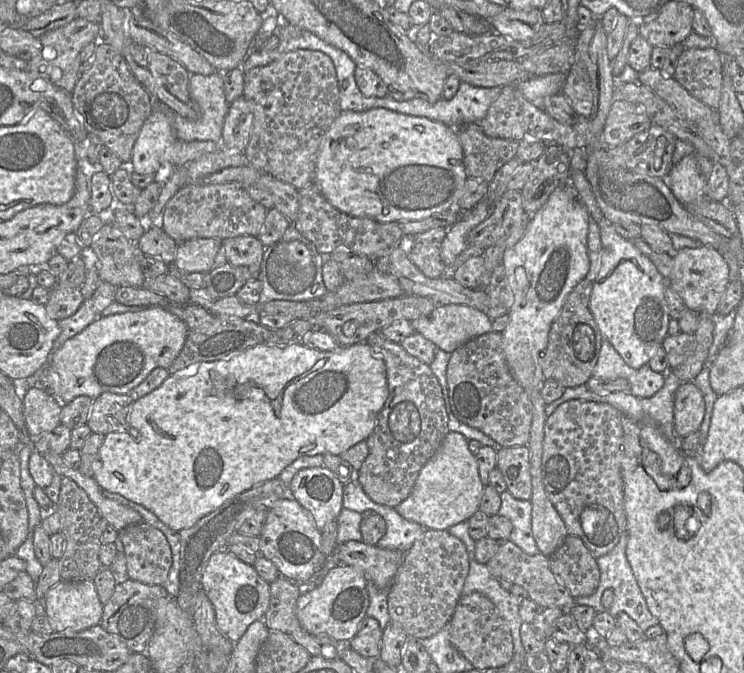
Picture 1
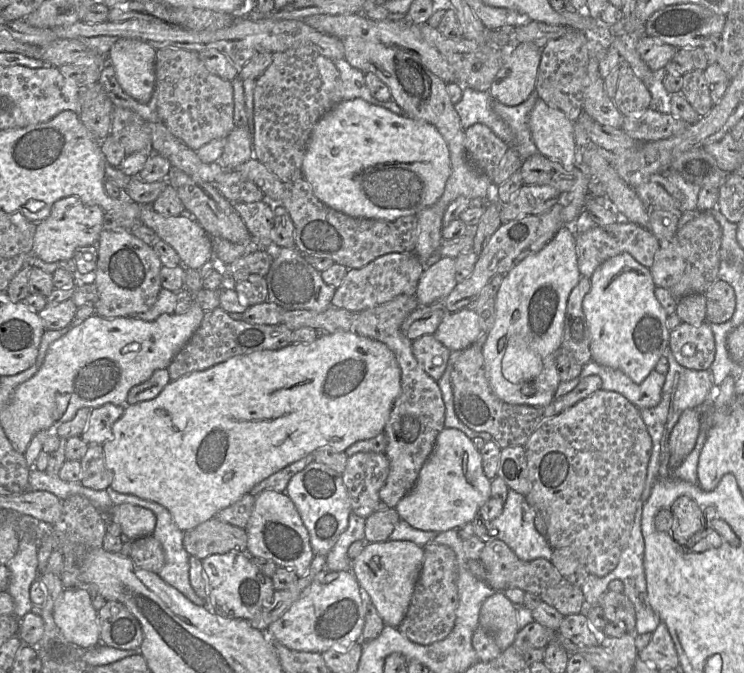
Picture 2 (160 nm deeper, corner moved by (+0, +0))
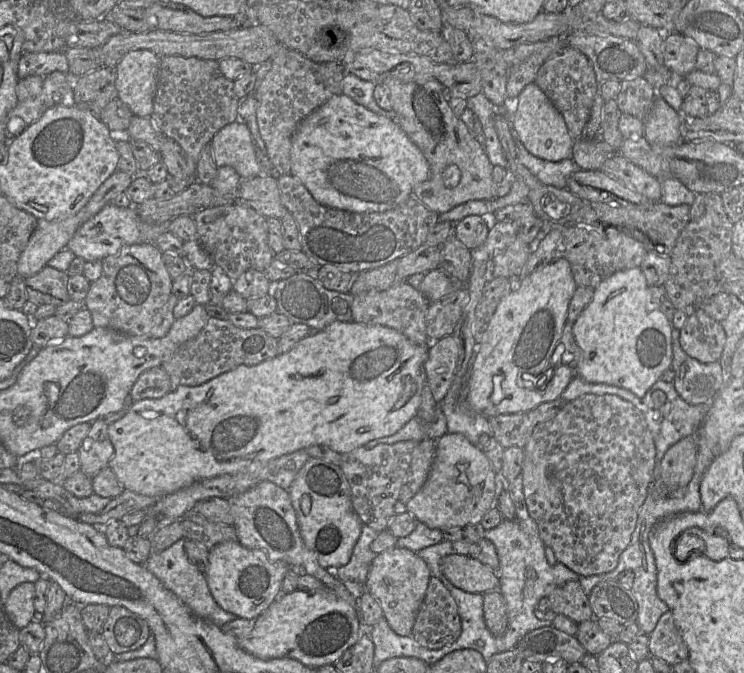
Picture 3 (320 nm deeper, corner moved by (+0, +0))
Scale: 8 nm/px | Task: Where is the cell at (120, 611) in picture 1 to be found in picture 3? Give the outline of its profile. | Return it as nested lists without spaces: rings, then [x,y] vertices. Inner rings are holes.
[[[112,606],[100,634],[111,654],[117,655],[141,647],[150,632],[148,624],[140,616],[123,607]]]

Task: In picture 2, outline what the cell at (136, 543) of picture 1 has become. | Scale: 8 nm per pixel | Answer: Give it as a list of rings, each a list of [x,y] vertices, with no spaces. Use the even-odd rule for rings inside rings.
[[[153,535],[134,539],[128,557],[137,567],[157,574],[165,563],[163,547]]]

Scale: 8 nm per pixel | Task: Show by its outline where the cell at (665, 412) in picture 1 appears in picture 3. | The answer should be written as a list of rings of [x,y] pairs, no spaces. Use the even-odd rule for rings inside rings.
[[[672,327],[674,387],[690,405],[709,404],[726,383],[719,363],[701,363],[688,356],[680,344],[680,330]]]

